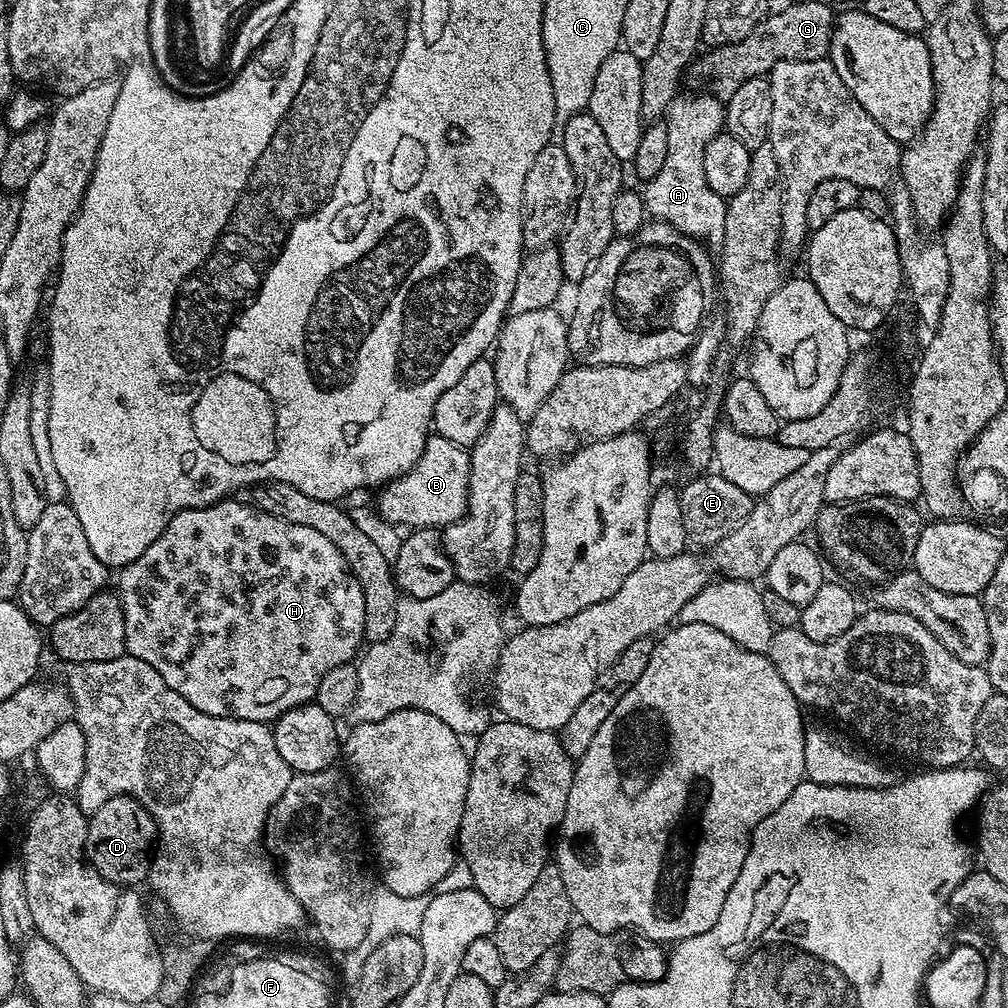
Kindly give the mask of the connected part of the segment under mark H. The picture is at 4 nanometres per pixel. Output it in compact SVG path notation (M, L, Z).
M240 498L219 500L205 508L191 508L174 514L160 537L150 542L150 546L146 546L146 550L142 550L134 562L119 569L118 595L122 602L122 614L126 618L127 655L150 662L150 666L158 670L161 682L170 690L182 694L182 698L186 698L186 702L190 702L190 706L199 712L211 716L229 716L235 720L274 722L286 710L315 701L318 682L322 682L322 678L326 678L334 666L350 664L357 659L365 643L366 602L362 598L358 578L350 570L346 558L342 558L342 550L338 550L330 538L318 534L318 530L310 530L310 526L298 526L264 512L255 503L243 504L236 499Z

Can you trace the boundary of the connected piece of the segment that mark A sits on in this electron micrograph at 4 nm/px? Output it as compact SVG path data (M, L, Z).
M696 92L693 96L677 94L670 102L663 121L666 126L666 158L662 170L643 185L642 195L649 217L671 224L682 234L693 236L705 245L716 246L724 239L728 206L725 197L710 190L704 159L706 146L725 127L726 108L716 96L704 92Z

